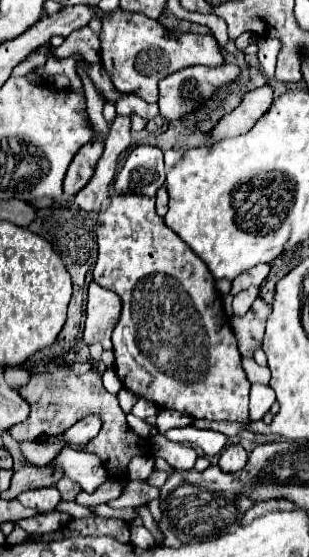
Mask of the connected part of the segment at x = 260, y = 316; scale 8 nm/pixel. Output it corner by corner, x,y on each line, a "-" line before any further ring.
257,297
253,307
243,317
231,319
231,329
237,337
239,351
243,357
253,357
253,353
261,349
267,313
271,313
271,305
265,303
261,297

